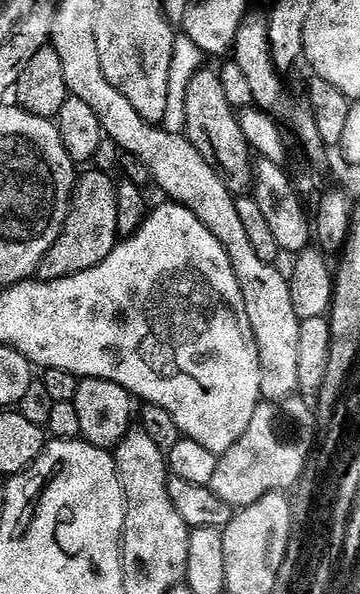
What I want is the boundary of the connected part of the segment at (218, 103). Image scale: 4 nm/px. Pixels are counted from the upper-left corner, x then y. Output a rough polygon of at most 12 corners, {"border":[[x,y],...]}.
{"border":[[213,67],[188,82],[185,136],[232,194],[252,151]]}

